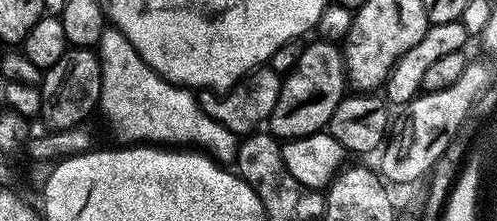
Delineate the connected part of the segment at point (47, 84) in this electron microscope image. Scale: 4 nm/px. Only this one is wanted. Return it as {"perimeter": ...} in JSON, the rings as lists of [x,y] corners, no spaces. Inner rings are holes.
{"perimeter":[[[70,47],[56,65],[52,65],[42,77],[41,122],[54,127],[55,132],[85,124],[90,114],[95,114],[98,98],[102,96],[102,74],[97,54],[88,47]]]}

